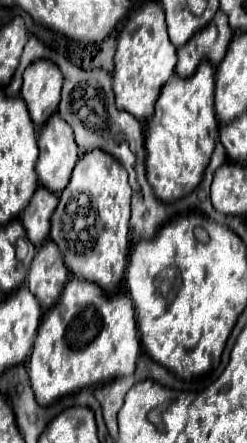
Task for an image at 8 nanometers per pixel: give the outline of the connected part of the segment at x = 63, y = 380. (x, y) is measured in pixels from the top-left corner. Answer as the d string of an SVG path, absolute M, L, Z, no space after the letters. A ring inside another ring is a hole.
M72 277L62 291L62 301L44 315L28 359L28 375L36 401L50 405L54 399L78 389L132 375L138 355L140 335L130 297L104 297L96 285Z

